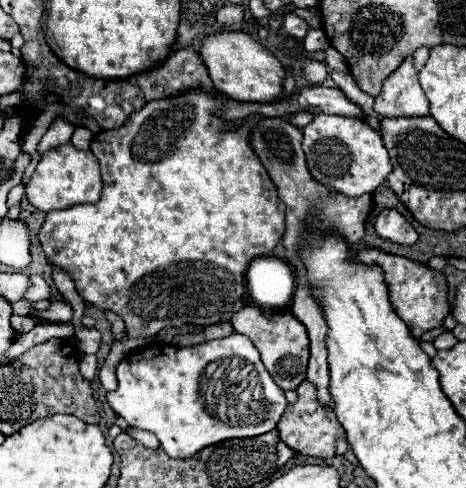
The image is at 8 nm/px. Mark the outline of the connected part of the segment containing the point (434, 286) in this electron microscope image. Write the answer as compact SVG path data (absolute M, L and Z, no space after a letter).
M366 246L358 252L356 258L364 264L382 266L384 276L386 276L386 284L390 290L390 302L392 302L396 314L408 324L414 338L420 338L430 328L442 326L444 318L450 314L448 286L446 286L446 278L442 272L430 270L426 264L414 262L414 260L408 260L402 256L386 254L386 252L374 250L374 248L366 248Z

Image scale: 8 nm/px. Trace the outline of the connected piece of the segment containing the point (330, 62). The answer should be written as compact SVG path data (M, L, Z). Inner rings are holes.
M332 46L326 50L326 66L330 70L346 70L348 68L346 62L344 62L344 58L342 58L342 54L338 50L334 50Z

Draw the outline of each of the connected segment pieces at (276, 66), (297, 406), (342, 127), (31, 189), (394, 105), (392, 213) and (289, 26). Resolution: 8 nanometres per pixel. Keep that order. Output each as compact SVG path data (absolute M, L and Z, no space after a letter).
M212 32L202 40L198 54L220 94L238 102L272 102L280 98L284 80L280 60L246 32Z
M306 380L298 386L298 400L294 404L290 404L276 430L278 430L278 436L280 440L292 448L296 454L304 454L304 456L316 456L316 458L332 458L336 454L334 450L334 442L338 438L344 438L344 430L340 428L334 412L332 412L332 406L324 408L318 400L316 400L316 388L312 388L312 384L306 384Z
M316 114L314 120L302 130L302 134L302 150L306 154L312 178L344 196L356 198L366 192L374 192L392 172L390 156L380 134L360 118Z
M62 144L54 150L48 150L42 154L42 160L36 166L34 176L26 184L26 198L28 202L44 212L52 210L64 210L74 204L86 204L86 202L98 202L102 192L102 178L98 160L90 150L78 150L72 144Z
M408 58L384 80L382 92L374 98L374 112L380 116L426 116L428 110L428 98L418 84L412 58Z
M386 208L376 218L376 232L392 242L416 242L416 230L394 208Z
M286 14L284 20L282 20L282 26L284 26L284 30L288 32L288 36L296 38L298 42L302 42L304 36L306 36L306 32L308 32L306 20L302 20L302 18L296 16L296 14Z

